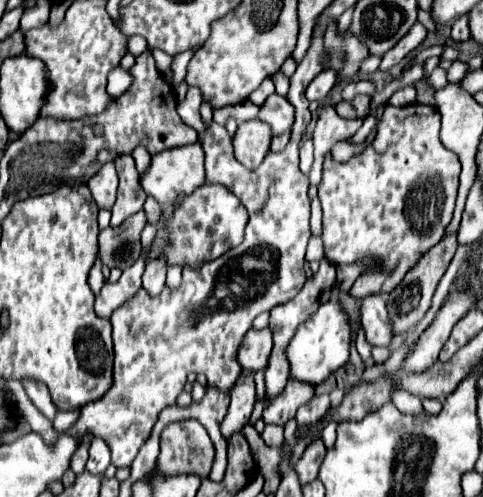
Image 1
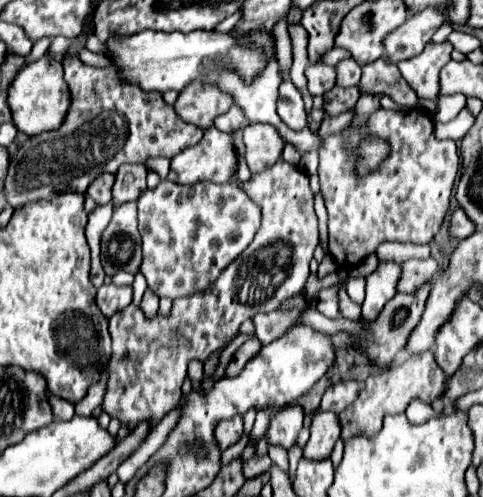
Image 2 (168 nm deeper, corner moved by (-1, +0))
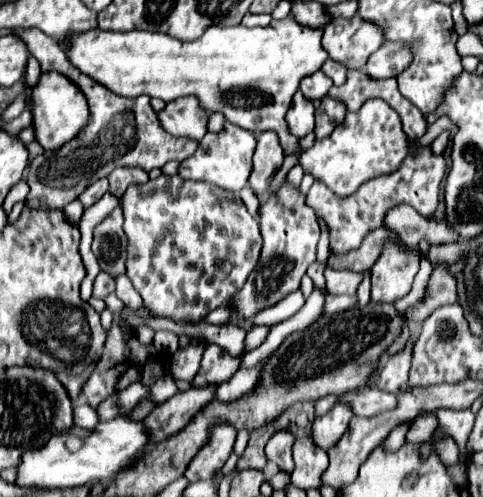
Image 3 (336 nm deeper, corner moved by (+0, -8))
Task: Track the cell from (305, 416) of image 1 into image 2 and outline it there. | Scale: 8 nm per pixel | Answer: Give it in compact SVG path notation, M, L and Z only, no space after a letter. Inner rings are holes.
M345 380L329 386L321 400L321 410L329 412L343 412L347 406L351 406L359 398L359 380Z

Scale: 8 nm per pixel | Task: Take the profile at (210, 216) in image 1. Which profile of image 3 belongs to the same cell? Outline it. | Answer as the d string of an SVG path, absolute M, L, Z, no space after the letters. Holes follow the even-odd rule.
M160 176L142 186L130 186L122 196L124 232L128 236L128 272L144 306L160 318L198 322L214 308L226 304L254 270L262 236L258 220L248 214L244 202L236 192L228 192L204 182L182 180L180 176Z

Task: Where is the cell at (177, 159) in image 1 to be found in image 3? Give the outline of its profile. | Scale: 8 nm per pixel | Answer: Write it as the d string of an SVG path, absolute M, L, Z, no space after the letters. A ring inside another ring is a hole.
M230 122L224 124L222 132L212 134L208 132L202 140L198 150L184 162L180 162L178 168L178 176L184 180L202 180L202 182L210 182L214 186L220 186L224 190L230 192L238 192L240 188L246 186L250 170L252 170L252 154L254 154L254 146L256 146L256 138L252 132L234 126Z

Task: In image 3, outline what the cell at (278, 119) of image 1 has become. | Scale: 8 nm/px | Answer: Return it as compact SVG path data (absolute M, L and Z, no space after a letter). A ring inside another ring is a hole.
M300 90L292 98L286 122L288 122L290 132L294 136L300 136L300 138L306 136L306 134L310 134L314 130L314 106L312 106L310 100L306 100L302 96Z

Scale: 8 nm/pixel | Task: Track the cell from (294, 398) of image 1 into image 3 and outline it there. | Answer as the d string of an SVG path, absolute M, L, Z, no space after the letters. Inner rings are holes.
M282 428L280 432L274 432L274 436L266 444L266 458L282 466L284 472L292 472L294 462L292 462L292 444L296 436L288 432L288 428Z

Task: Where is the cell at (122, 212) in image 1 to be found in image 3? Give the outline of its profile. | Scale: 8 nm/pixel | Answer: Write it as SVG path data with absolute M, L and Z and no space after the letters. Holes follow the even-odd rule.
M116 168L116 172L112 172L108 176L108 180L110 180L110 192L116 198L120 198L128 190L128 186L146 184L148 182L148 174L142 168Z

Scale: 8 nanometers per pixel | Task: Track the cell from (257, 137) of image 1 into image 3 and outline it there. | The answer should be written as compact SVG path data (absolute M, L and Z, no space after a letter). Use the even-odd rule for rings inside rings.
M262 132L256 136L258 144L254 150L254 166L248 184L256 194L262 194L270 188L270 178L282 166L284 150L280 148L276 132Z

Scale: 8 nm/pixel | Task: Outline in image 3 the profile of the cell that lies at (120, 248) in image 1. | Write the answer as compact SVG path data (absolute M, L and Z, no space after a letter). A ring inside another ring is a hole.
M114 208L114 212L94 230L92 252L100 262L100 268L112 276L124 274L126 268L126 248L128 238L124 236L124 214L122 208Z

